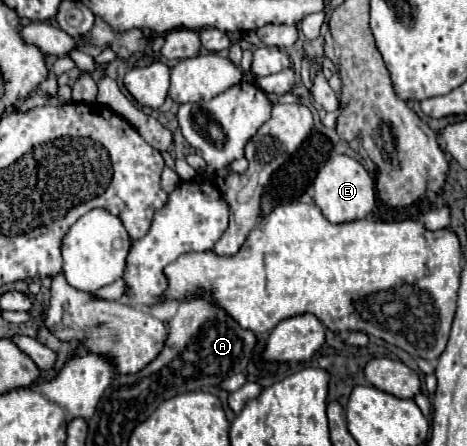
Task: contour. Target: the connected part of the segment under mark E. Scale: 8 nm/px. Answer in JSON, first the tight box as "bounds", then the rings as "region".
{"bounds":[313,154,377,222],"region":[[[335,154],[333,158],[329,158],[321,170],[315,176],[313,182],[313,200],[319,206],[319,210],[323,212],[323,216],[333,222],[351,222],[351,220],[361,220],[367,214],[373,212],[377,198],[375,198],[375,182],[369,176],[369,172],[351,156],[347,154]]]}

